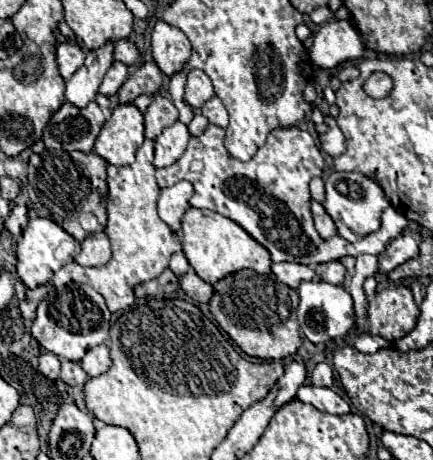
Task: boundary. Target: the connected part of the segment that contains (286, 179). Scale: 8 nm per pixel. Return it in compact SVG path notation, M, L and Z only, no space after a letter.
M208 124L202 136L190 138L186 152L172 166L156 170L156 180L160 188L172 186L180 180L192 182L196 192L190 198L190 204L194 208L218 212L240 224L258 244L270 252L272 262L298 262L316 266L320 262L338 260L346 254L380 254L388 240L404 232L408 218L390 206L380 216L380 228L356 244L346 242L338 234L332 240L320 240L312 224L308 182L314 176L322 176L322 170L324 156L316 148L314 138L300 128L272 130L252 160L240 162L228 154L224 146L224 130L216 124Z

